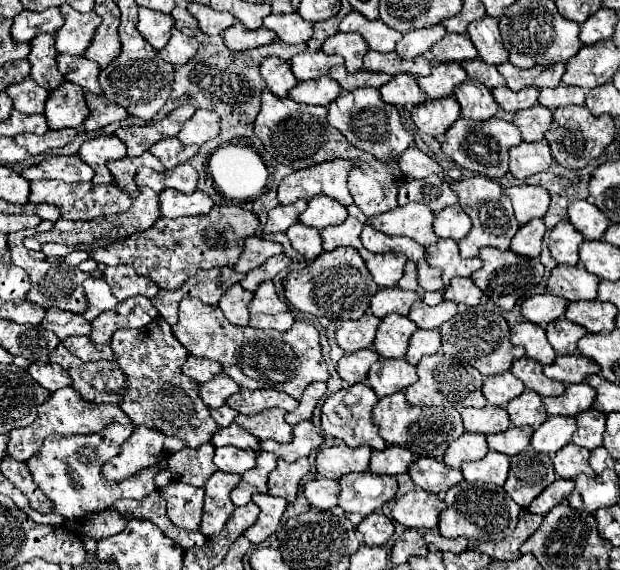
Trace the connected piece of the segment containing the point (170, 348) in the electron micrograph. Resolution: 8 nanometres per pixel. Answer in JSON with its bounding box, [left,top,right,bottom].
[112,317,219,447]

